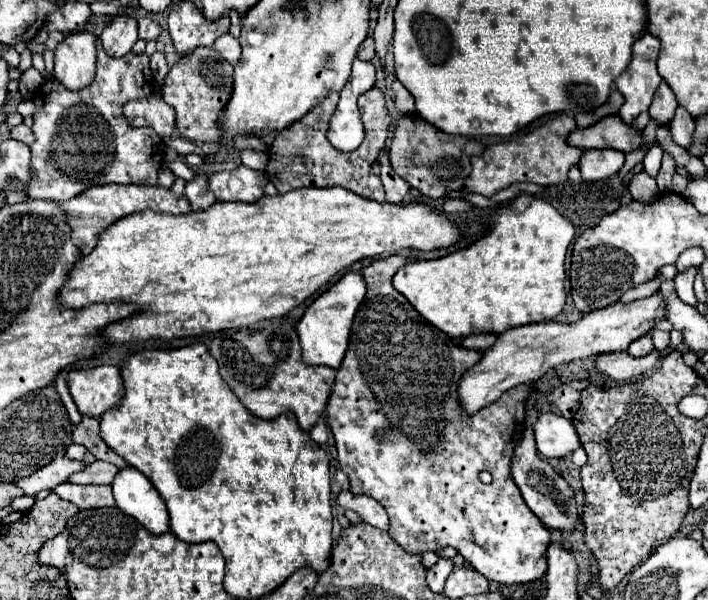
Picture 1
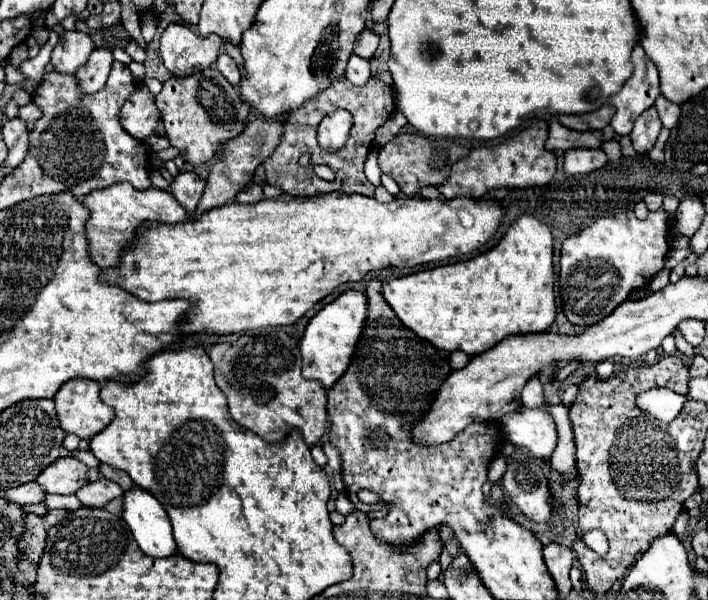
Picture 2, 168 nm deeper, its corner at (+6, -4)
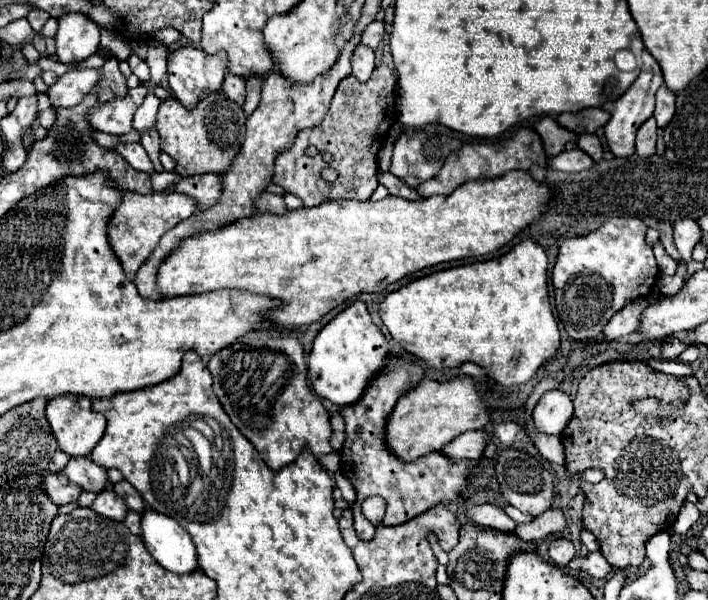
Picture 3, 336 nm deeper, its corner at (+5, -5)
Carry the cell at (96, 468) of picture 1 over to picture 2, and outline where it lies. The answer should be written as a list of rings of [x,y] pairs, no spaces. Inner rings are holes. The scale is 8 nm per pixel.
[[[103,477],[103,479],[95,481],[95,483],[85,485],[85,489],[79,489],[75,495],[81,499],[81,503],[85,507],[103,509],[109,501],[121,497],[123,489],[119,485],[113,485],[113,481],[109,481],[109,479]]]

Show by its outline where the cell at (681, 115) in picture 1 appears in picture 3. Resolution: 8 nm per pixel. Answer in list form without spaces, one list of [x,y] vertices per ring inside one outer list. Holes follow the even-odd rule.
[[[662,86],[662,88],[658,90],[658,94],[656,94],[654,118],[656,118],[658,126],[664,128],[664,126],[670,122],[672,116],[674,116],[674,94],[672,94],[666,86]]]

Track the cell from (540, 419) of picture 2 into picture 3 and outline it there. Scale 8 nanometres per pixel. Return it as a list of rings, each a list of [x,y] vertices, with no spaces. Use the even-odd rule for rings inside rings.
[[[562,390],[544,392],[536,408],[532,410],[532,420],[538,432],[560,436],[572,418],[572,400]]]

